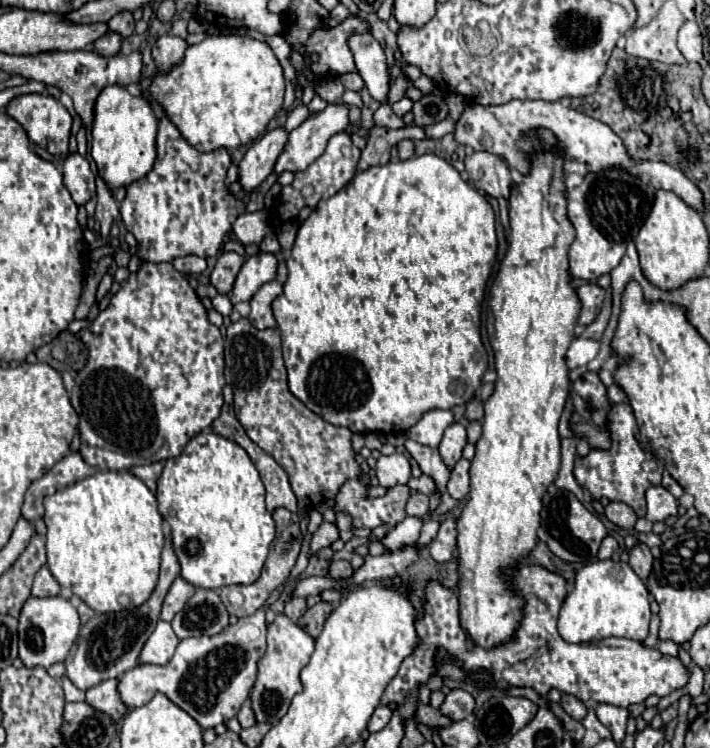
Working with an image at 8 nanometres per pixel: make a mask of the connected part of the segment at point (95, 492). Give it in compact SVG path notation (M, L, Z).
M97 472L45 498L47 524L47 566L63 588L71 588L89 608L102 614L138 608L149 600L163 550L163 516L157 510L155 494L129 472Z

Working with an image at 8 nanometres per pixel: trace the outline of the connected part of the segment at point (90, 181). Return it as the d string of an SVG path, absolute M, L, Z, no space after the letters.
M69 154L63 162L63 182L75 204L85 204L95 196L95 176L87 158L81 154Z

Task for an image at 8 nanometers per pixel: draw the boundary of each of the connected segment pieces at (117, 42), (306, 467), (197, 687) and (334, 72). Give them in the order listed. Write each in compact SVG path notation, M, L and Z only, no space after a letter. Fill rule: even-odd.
M107 32L105 36L97 38L93 46L95 46L95 52L101 56L115 56L121 48L121 42L123 42L123 38L117 32Z
M247 318L233 322L225 332L225 380L233 388L235 396L235 416L245 428L247 436L261 446L289 476L291 490L297 496L297 506L303 508L319 508L323 502L335 498L337 490L343 482L353 480L361 474L361 466L355 460L352 449L353 433L349 428L333 426L325 422L321 416L313 414L299 398L295 398L287 386L287 370L281 356L281 334L279 328L257 330Z
M281 588L275 590L255 614L241 618L233 626L227 626L225 630L221 630L221 634L181 640L175 650L175 656L165 666L139 664L133 670L127 670L119 678L121 700L127 706L135 708L147 704L155 692L163 692L171 702L175 702L191 718L195 718L203 730L215 728L219 724L225 724L229 718L235 718L255 684L257 662L267 648L266 610L280 595Z
M351 14L345 22L341 22L339 26L335 28L315 28L313 34L307 38L305 42L305 54L301 54L299 50L291 50L289 54L289 62L295 70L303 70L303 68L309 68L317 78L327 78L327 76L341 76L341 74L347 74L347 72L355 72L355 62L353 62L353 52L349 50L347 46L347 40L351 34L364 34L370 31L370 26L365 18L361 16L355 16ZM311 54L317 54L317 60L307 60L307 56Z

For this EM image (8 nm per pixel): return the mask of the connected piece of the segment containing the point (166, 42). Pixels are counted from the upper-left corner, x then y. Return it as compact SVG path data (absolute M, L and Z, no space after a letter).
M173 34L161 36L153 46L153 58L155 58L157 70L167 72L171 66L179 64L185 50L187 50L187 46L189 44L179 36L173 36Z

